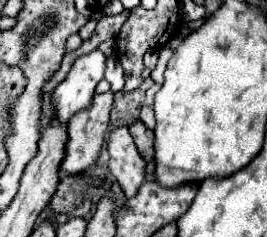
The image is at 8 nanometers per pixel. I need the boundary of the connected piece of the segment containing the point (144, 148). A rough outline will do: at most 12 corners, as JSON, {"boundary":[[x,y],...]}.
{"boundary":[[131,124],[129,132],[139,152],[151,162],[155,136],[145,124]]}

